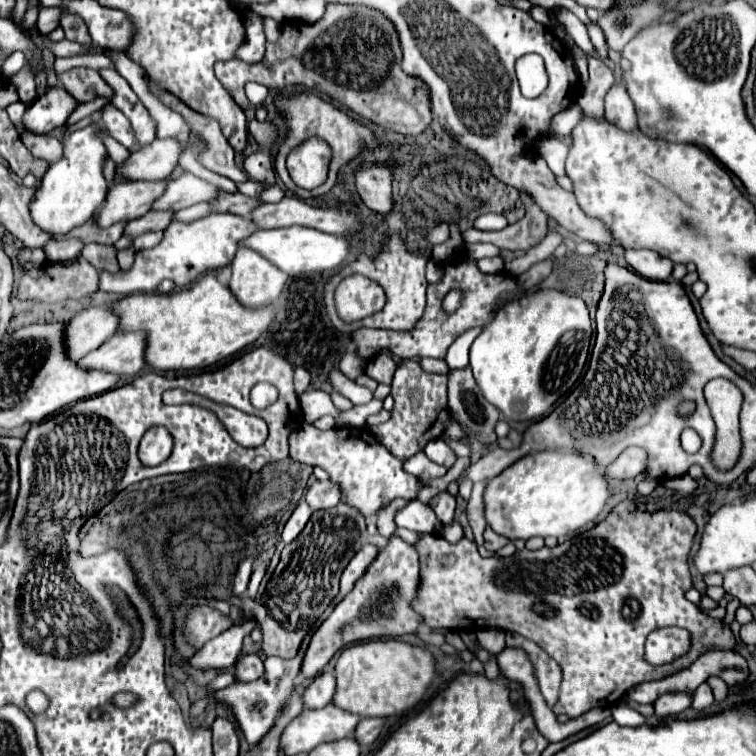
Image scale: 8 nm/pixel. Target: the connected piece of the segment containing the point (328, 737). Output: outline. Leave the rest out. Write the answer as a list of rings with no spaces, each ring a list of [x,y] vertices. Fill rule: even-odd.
[[[327,705],[323,709],[303,709],[301,715],[285,727],[279,749],[285,755],[309,753],[325,741],[329,743],[351,737],[359,719],[359,715],[347,713],[335,705]]]

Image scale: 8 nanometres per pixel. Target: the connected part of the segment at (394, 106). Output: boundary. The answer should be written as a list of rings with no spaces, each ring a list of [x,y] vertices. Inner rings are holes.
[[[327,3],[325,15],[311,25],[309,23],[301,25],[299,21],[285,21],[281,25],[281,35],[277,43],[267,41],[265,57],[259,63],[245,63],[239,59],[219,61],[215,63],[215,75],[241,107],[247,107],[247,97],[243,91],[245,83],[255,81],[275,89],[285,89],[287,85],[305,85],[309,89],[319,89],[331,99],[347,105],[351,111],[371,119],[373,123],[405,135],[419,135],[433,121],[429,87],[425,85],[425,81],[413,75],[407,75],[401,69],[401,43],[399,43],[395,25],[379,11],[363,5]]]

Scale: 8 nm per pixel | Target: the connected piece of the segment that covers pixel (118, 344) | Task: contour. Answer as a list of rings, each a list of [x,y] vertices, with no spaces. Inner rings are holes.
[[[117,333],[77,361],[79,369],[105,371],[119,379],[137,375],[145,365],[145,333]]]

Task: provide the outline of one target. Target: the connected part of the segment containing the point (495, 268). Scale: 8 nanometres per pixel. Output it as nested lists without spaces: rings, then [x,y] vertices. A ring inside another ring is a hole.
[[[489,257],[489,259],[479,259],[479,269],[485,273],[501,273],[505,269],[505,261],[503,257]]]

